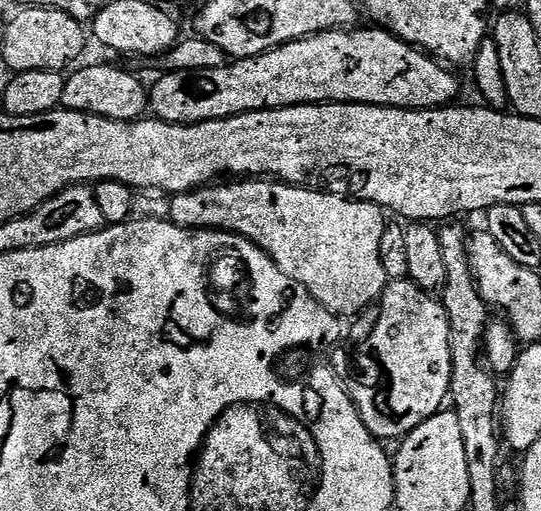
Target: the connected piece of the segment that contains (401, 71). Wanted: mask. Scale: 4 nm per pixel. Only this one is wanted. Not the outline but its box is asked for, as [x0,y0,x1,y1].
[148,25,458,123]

